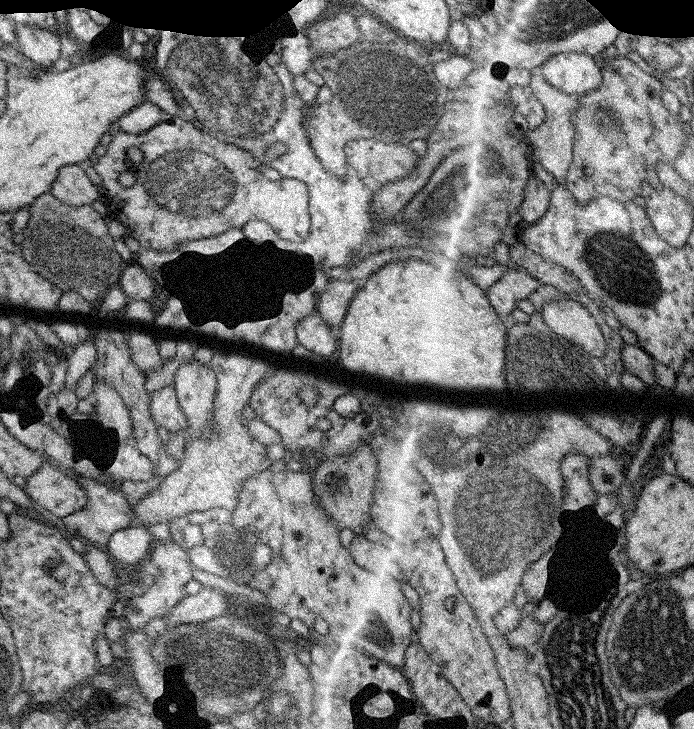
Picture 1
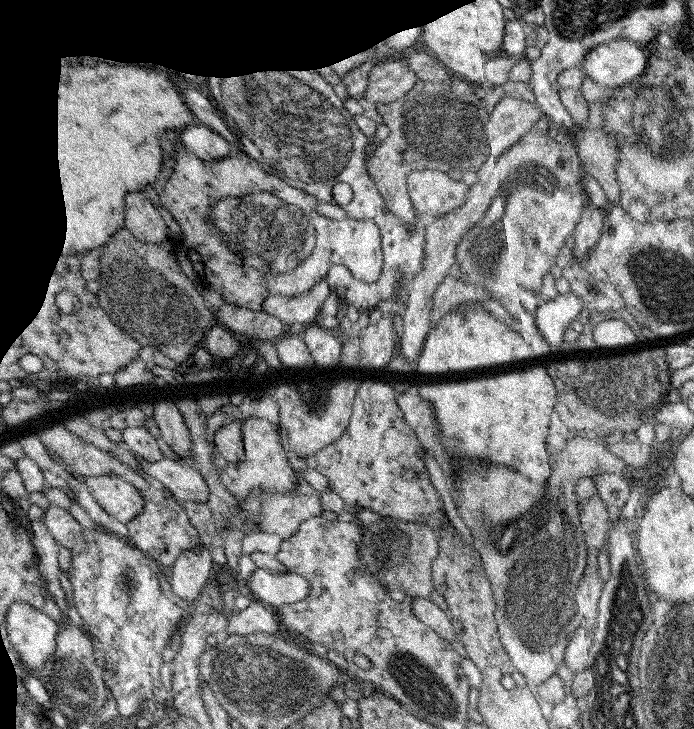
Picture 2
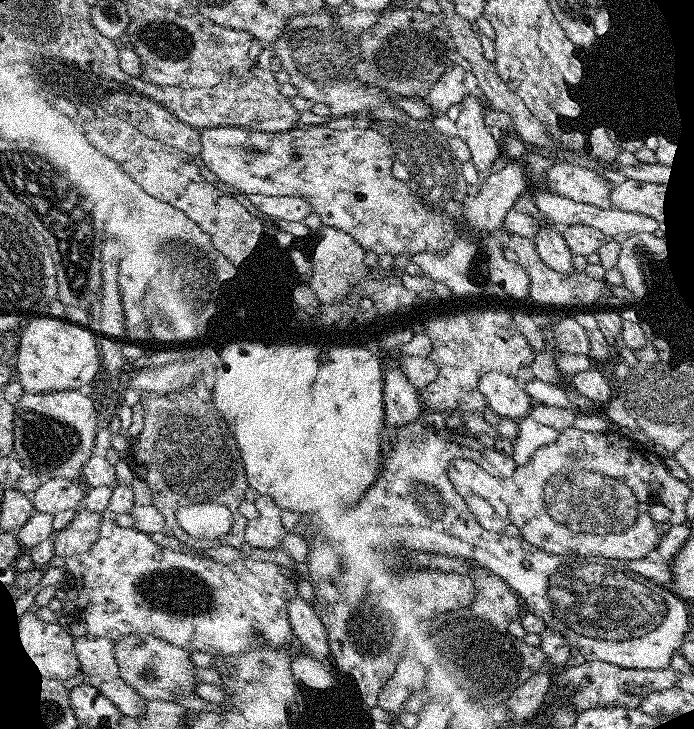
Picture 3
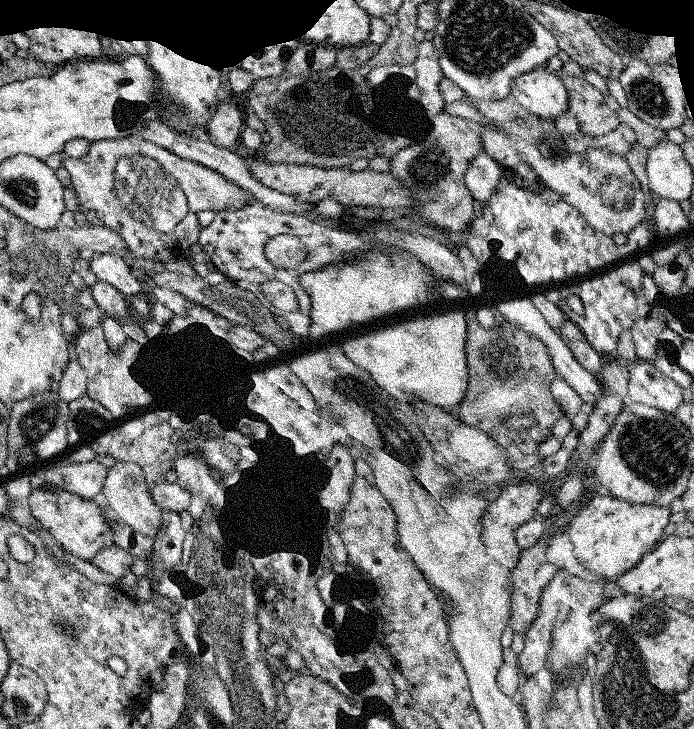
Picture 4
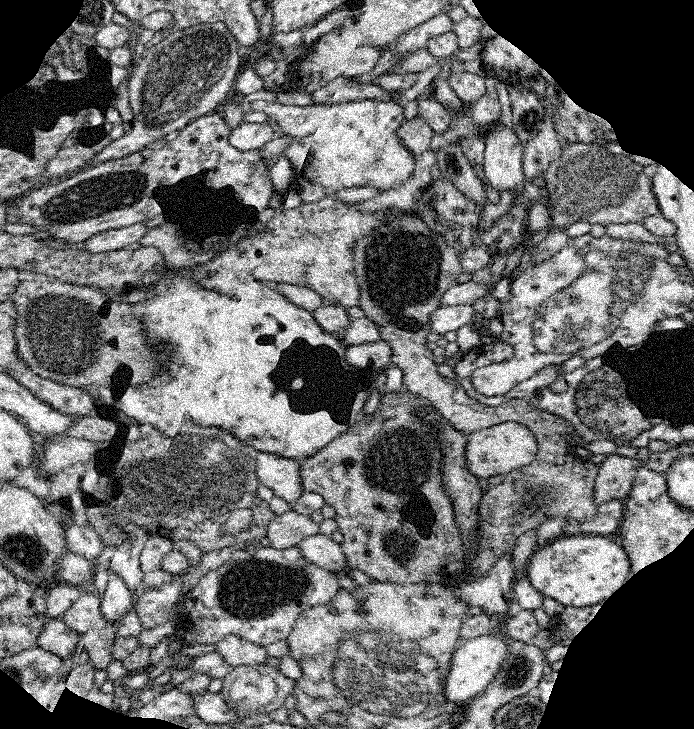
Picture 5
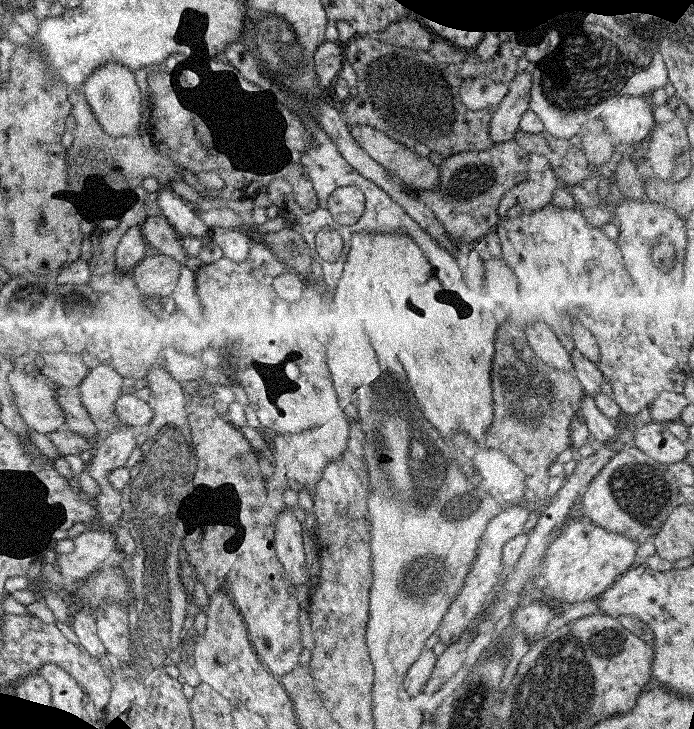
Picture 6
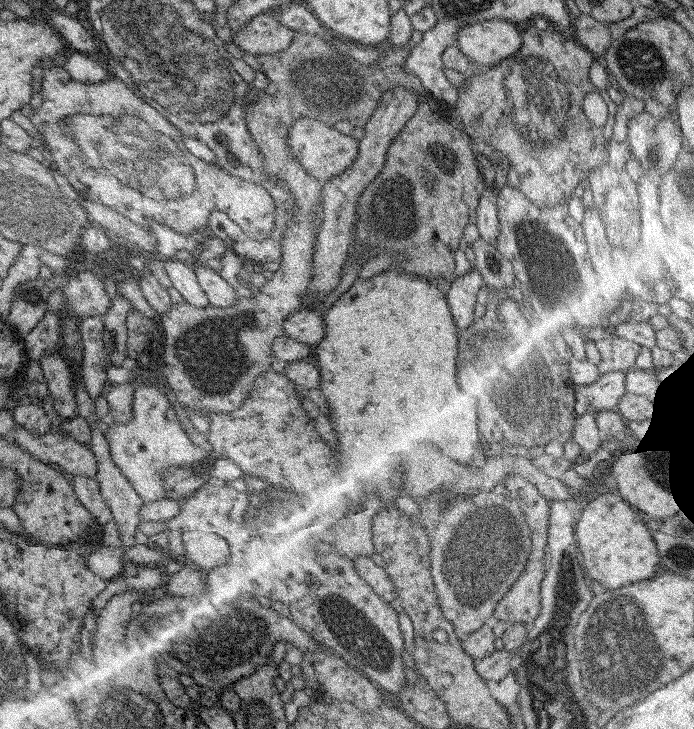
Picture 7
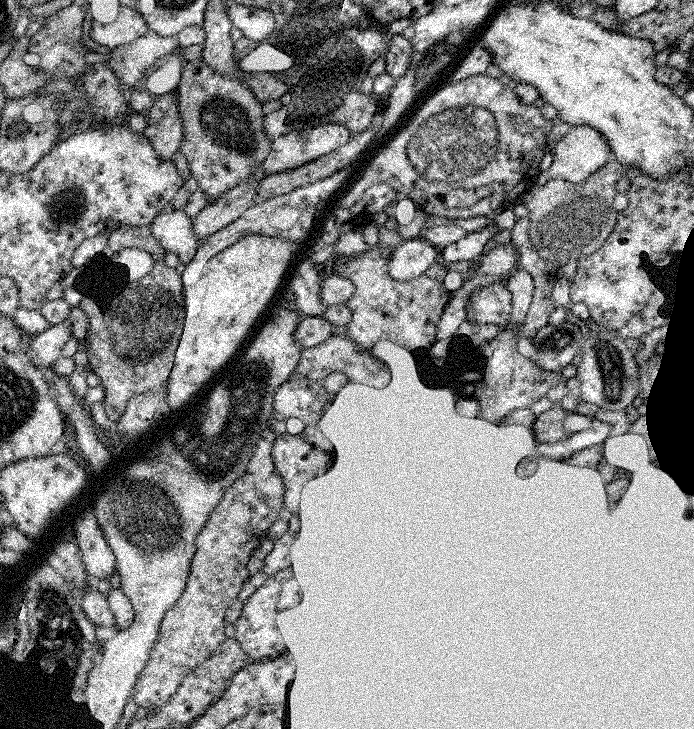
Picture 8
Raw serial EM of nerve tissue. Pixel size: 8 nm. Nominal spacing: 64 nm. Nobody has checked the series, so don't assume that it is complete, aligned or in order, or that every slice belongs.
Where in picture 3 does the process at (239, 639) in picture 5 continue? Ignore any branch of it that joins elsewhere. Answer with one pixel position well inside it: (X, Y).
(158, 669)

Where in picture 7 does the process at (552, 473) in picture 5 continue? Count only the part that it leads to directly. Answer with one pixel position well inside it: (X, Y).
(209, 357)

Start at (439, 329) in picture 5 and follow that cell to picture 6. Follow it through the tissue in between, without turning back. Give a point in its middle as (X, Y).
(236, 247)

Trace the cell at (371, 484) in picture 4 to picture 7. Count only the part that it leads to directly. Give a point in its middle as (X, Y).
(403, 544)

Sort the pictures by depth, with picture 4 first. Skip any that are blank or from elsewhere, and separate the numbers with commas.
4, 6, 8, 3, 1, 2, 7, 5

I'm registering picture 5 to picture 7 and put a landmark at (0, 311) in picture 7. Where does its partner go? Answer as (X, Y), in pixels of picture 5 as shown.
(531, 85)

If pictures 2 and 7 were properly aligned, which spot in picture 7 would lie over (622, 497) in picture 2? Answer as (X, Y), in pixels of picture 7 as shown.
(563, 498)

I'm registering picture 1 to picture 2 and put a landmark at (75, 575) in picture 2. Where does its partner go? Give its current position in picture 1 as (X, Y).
(1, 568)

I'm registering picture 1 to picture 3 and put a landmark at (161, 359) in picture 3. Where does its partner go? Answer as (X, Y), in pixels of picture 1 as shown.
(579, 432)

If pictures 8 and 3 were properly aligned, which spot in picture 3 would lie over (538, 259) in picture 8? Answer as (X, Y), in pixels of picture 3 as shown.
(627, 379)

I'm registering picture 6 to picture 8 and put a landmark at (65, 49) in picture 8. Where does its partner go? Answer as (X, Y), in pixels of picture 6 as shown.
(657, 161)

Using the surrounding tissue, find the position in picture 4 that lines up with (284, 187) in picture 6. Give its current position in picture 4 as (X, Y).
(211, 246)

